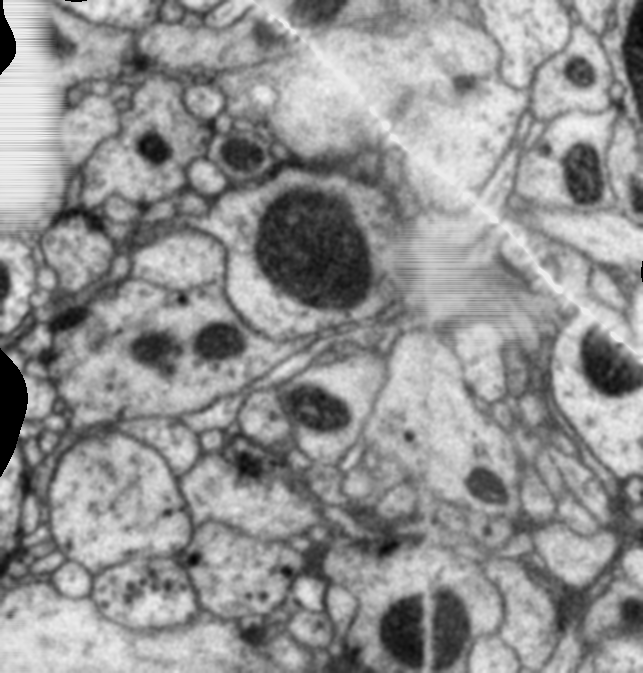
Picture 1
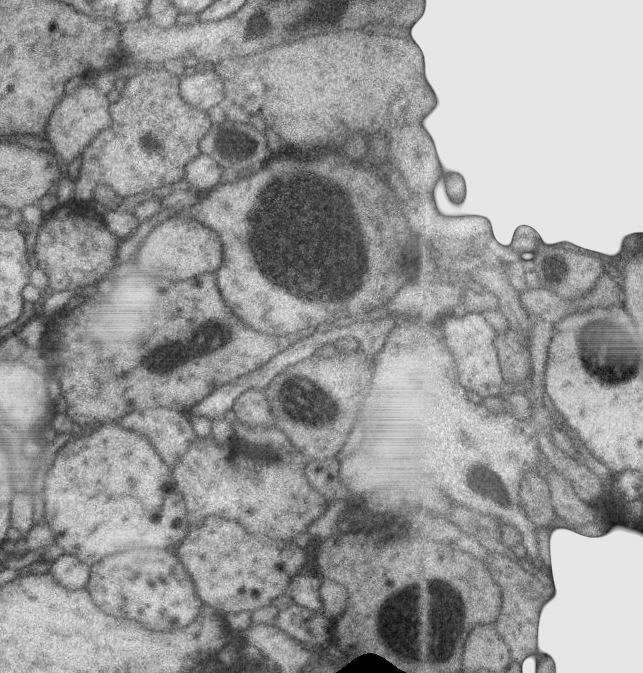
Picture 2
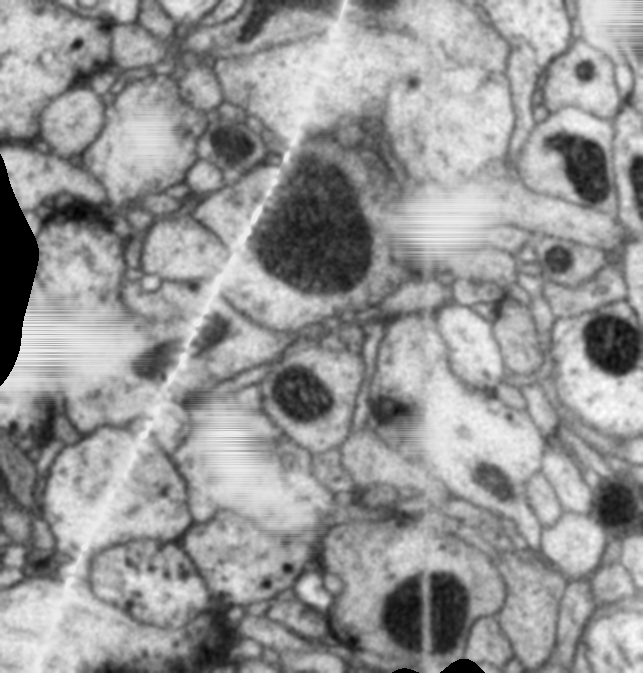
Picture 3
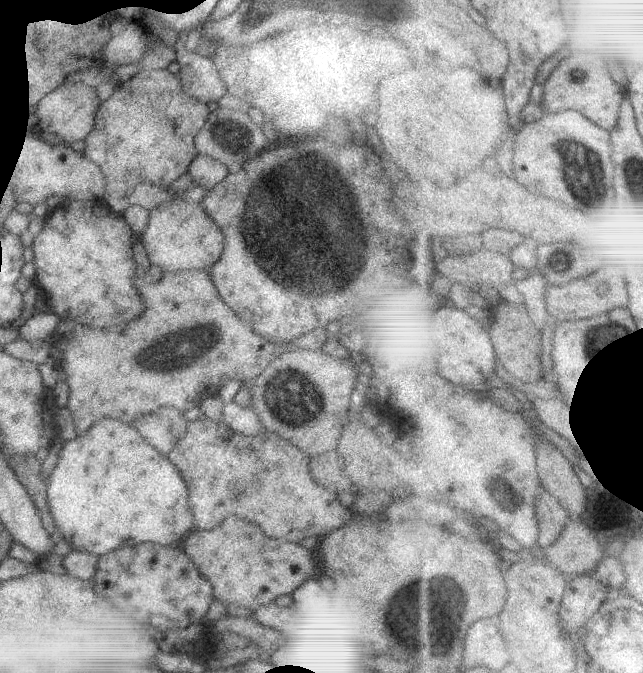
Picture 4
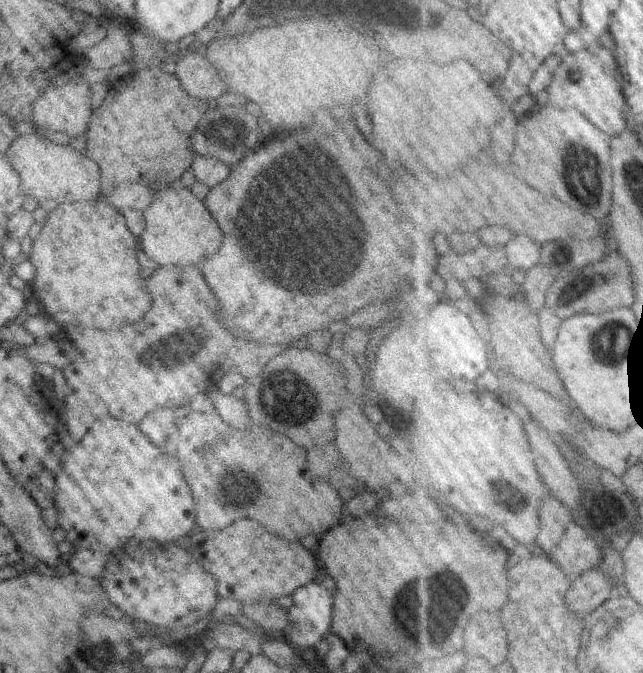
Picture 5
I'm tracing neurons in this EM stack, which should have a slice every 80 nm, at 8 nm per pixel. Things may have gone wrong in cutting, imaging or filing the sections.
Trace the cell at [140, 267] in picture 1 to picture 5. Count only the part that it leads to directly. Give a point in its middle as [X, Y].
[177, 230]

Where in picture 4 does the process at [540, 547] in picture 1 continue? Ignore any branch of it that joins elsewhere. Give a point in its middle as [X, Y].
[578, 554]

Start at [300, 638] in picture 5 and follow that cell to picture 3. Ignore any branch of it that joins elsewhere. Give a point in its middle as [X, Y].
[308, 589]

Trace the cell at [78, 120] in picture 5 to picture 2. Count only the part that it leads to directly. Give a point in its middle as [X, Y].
[78, 117]

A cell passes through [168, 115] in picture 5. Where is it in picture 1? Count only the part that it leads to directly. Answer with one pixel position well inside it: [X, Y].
[158, 138]

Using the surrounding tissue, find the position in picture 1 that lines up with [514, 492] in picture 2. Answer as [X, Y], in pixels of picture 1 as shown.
[519, 497]

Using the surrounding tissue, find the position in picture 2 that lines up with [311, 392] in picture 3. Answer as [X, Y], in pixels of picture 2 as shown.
[309, 397]

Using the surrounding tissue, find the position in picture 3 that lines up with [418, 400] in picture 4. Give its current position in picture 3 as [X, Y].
[420, 395]

